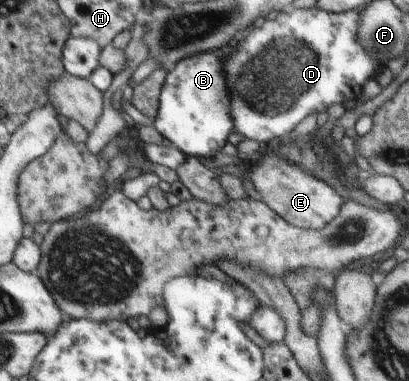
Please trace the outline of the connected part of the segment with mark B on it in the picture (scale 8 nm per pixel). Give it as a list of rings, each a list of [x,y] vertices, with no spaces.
[[[224,45],[217,51],[189,56],[189,58],[180,60],[174,68],[169,69],[166,73],[159,96],[159,109],[155,116],[154,126],[166,143],[174,145],[186,155],[210,158],[214,152],[221,151],[221,148],[228,142],[228,136],[233,132],[231,100],[227,89],[227,76],[223,67],[223,61],[232,48],[232,45]]]

